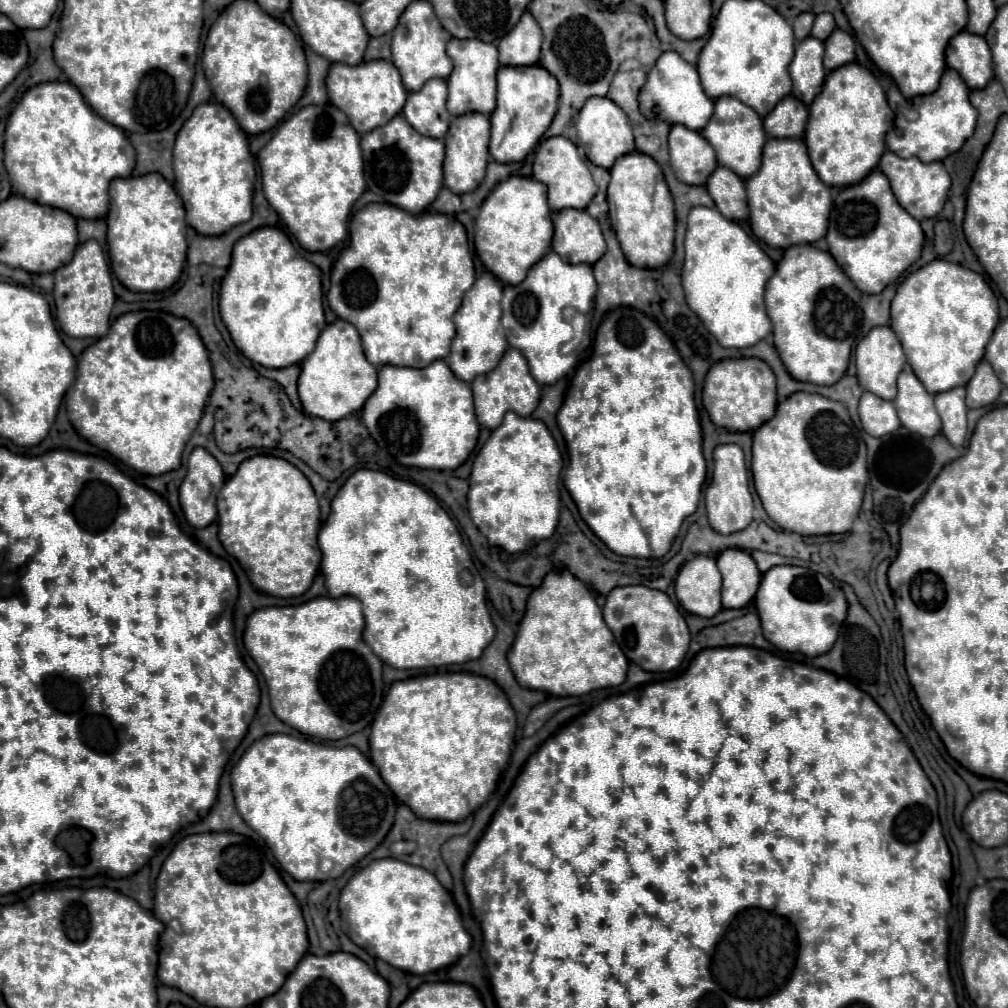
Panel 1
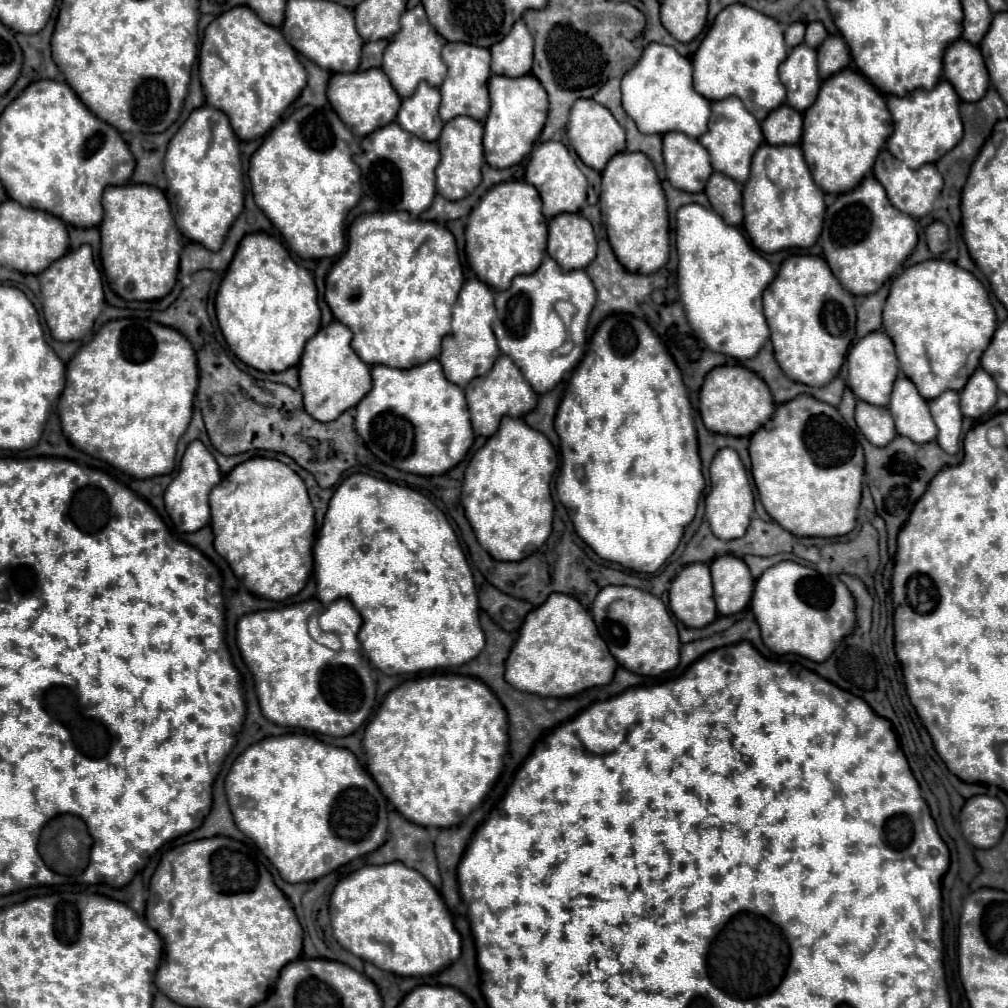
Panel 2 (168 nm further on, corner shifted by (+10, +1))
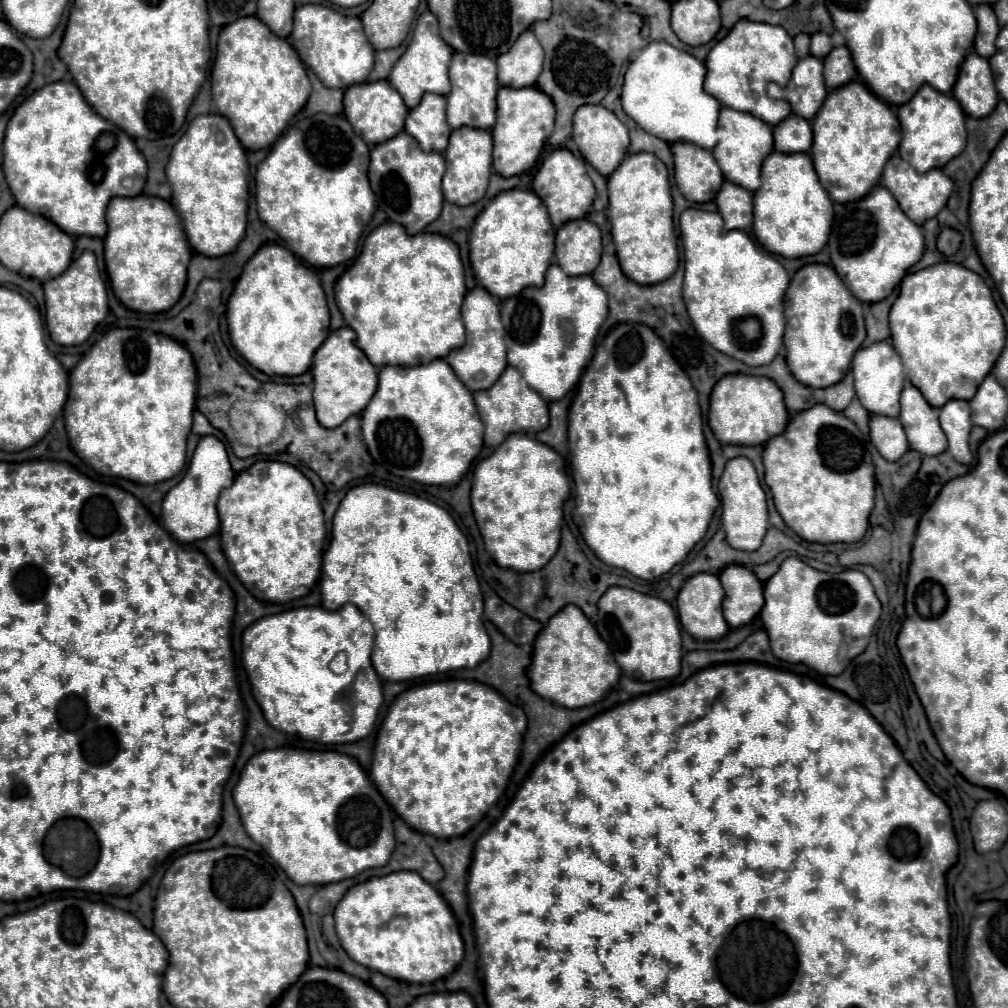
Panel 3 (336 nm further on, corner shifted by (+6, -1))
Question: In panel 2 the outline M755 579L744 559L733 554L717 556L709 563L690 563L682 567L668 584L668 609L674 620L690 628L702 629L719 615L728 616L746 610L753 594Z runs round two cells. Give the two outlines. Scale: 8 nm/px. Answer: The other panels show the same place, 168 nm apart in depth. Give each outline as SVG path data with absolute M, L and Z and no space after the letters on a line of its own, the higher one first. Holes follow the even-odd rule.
M726 554L714 558L714 561L709 562L709 566L717 614L728 616L746 610L753 594L756 578L752 577L744 559L737 558L733 554Z
M694 562L682 567L668 584L668 597L674 620L690 628L702 629L719 616L709 563Z

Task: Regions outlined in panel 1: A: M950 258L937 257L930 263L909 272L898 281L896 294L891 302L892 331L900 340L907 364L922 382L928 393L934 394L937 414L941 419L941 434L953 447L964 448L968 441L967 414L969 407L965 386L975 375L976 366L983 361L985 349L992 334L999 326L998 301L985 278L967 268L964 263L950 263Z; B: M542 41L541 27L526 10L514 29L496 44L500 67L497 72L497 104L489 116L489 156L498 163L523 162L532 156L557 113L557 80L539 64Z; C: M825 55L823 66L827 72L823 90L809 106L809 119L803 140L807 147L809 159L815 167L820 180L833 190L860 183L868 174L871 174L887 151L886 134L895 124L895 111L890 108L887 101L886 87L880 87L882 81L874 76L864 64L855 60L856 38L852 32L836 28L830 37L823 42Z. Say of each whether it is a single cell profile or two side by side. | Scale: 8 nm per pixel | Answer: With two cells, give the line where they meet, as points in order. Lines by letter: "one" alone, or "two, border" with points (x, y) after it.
A: two, border (964, 386), (954, 386), (949, 390), (943, 390), (934, 394)
B: two, border (538, 64), (519, 66), (500, 66)
C: two, border (855, 61), (848, 62), (837, 69), (827, 72)

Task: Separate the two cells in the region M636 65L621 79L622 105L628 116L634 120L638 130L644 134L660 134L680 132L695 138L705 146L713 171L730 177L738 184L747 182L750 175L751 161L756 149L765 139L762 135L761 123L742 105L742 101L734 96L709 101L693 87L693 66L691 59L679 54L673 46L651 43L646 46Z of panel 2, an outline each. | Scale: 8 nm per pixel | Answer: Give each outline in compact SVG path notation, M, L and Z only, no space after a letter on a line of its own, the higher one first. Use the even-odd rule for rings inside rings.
M651 43L646 46L636 65L621 79L622 105L644 134L680 132L690 138L700 138L707 132L711 101L693 87L691 59L679 54L673 46Z
M734 96L711 101L707 132L697 139L705 146L713 171L732 178L740 185L747 182L756 149L765 143L761 123L758 123L758 119L754 118L754 115L742 105L742 101Z

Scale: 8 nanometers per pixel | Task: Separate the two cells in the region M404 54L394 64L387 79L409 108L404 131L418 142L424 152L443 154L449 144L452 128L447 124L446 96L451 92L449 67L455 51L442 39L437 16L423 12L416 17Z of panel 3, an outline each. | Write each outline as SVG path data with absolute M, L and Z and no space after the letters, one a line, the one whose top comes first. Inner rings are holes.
M423 12L416 17L406 45L404 54L396 61L387 79L400 94L406 107L411 109L418 106L426 93L448 96L451 92L449 67L455 51L440 36L437 16L432 12Z
M426 93L418 106L409 109L404 131L418 142L424 152L443 154L449 144L452 128L447 124L446 97Z

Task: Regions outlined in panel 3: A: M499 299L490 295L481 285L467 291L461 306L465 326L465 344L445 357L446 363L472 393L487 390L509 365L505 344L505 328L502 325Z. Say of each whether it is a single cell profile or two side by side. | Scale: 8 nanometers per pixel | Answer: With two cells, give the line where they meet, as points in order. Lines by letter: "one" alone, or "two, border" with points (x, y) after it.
A: one

